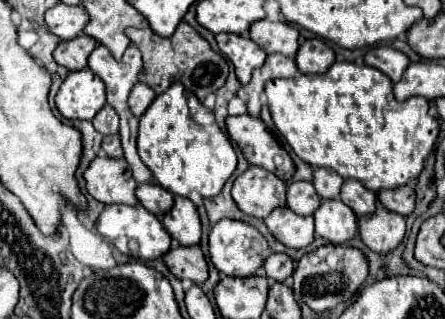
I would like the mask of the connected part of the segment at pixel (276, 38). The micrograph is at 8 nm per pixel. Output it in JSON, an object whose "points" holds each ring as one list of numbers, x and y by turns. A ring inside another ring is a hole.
{"points":[[260,19,250,25,250,39,266,53,282,53,294,57,298,49,298,31,284,21]]}

